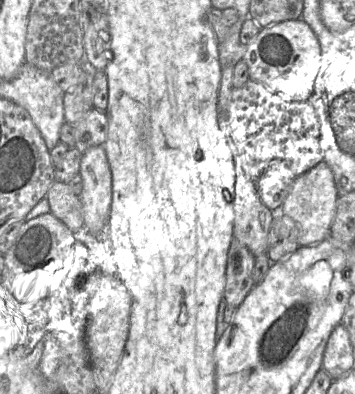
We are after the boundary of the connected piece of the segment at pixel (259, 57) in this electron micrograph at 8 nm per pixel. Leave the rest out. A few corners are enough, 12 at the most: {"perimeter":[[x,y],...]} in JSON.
{"perimeter":[[304,19],[261,29],[243,61],[284,101],[313,93],[320,45]]}

